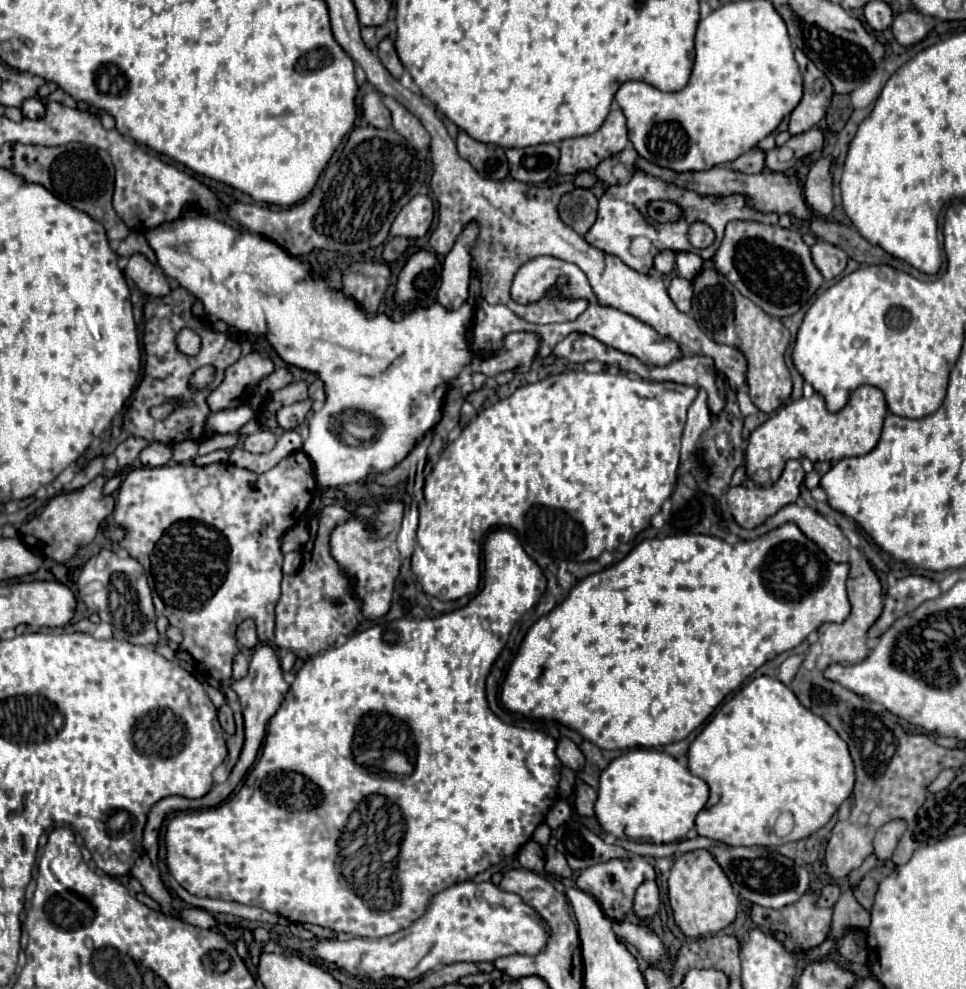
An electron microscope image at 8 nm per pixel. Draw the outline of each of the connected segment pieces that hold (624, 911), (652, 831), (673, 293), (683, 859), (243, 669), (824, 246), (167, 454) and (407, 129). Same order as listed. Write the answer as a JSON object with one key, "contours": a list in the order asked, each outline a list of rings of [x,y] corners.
{"contours":[[[[633,855],[629,859],[611,859],[611,861],[587,867],[577,877],[577,887],[581,891],[589,893],[591,897],[595,897],[595,901],[601,905],[607,919],[623,921],[629,915],[629,911],[633,909],[633,897],[635,897],[637,887],[643,881],[653,881],[653,879],[655,879],[653,865],[647,863],[641,855]]],[[[633,749],[613,759],[601,773],[597,795],[597,821],[613,837],[673,843],[695,827],[695,817],[707,803],[709,787],[671,755],[653,749]]],[[[675,277],[669,285],[669,297],[673,299],[673,303],[677,305],[679,311],[689,311],[691,309],[691,301],[693,301],[693,285],[691,281],[683,279],[683,277]]],[[[705,849],[683,853],[675,859],[669,875],[669,903],[673,909],[675,925],[683,935],[697,939],[725,929],[737,917],[739,899],[731,889],[727,875],[721,871],[713,855]]],[[[237,653],[233,659],[233,679],[243,679],[249,669],[249,659],[243,653]]],[[[817,241],[813,247],[811,247],[811,257],[813,257],[813,263],[815,267],[821,271],[821,275],[831,281],[835,279],[847,265],[849,257],[843,249],[831,245],[831,243],[825,243],[825,241]]],[[[151,443],[147,449],[141,453],[141,463],[145,467],[161,467],[171,461],[171,447],[163,443]]],[[[385,97],[383,99],[385,107],[391,111],[391,119],[393,119],[393,127],[397,133],[401,133],[407,141],[411,141],[411,145],[415,145],[415,149],[423,149],[429,145],[431,135],[427,133],[427,129],[421,125],[421,121],[409,111],[405,109],[397,99],[393,97]]]]}

